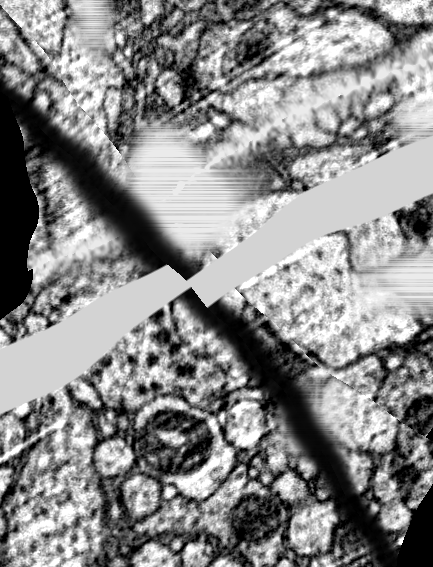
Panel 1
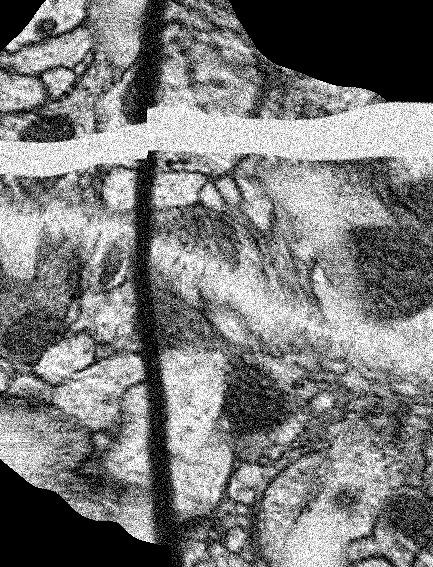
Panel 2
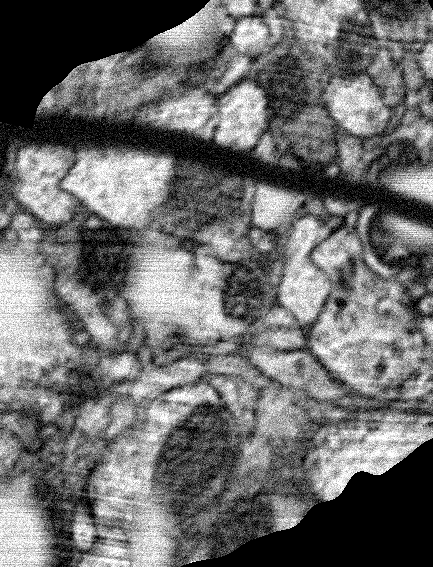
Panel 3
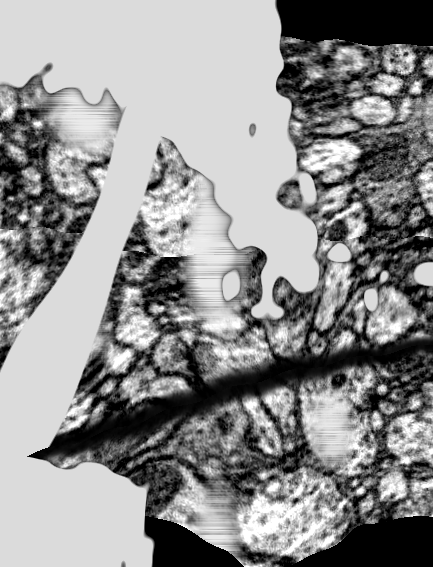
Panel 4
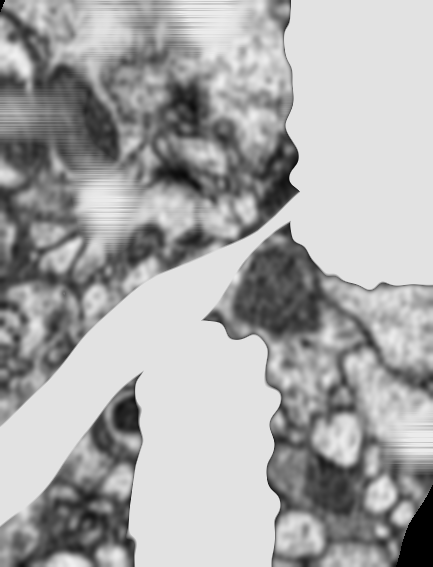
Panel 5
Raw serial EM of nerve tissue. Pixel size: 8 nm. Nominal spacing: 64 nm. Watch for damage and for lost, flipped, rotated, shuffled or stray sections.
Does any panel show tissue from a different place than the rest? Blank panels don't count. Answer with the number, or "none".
none

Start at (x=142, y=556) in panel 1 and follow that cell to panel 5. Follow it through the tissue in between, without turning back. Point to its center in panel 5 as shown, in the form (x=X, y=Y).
(x=114, y=560)

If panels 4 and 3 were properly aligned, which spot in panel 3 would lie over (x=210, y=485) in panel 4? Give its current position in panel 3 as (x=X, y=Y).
(x=291, y=482)

